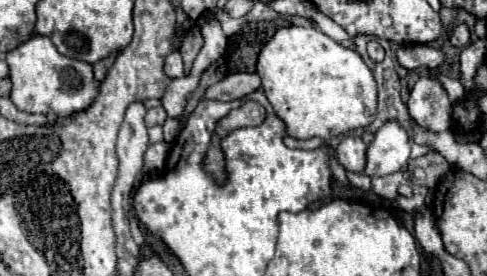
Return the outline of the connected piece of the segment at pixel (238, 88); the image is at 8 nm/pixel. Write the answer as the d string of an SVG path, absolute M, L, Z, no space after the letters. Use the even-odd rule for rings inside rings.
M228 74L226 78L222 78L220 82L212 84L206 90L206 98L208 100L220 100L220 102L230 102L230 100L238 100L254 90L260 88L260 78L258 74Z

